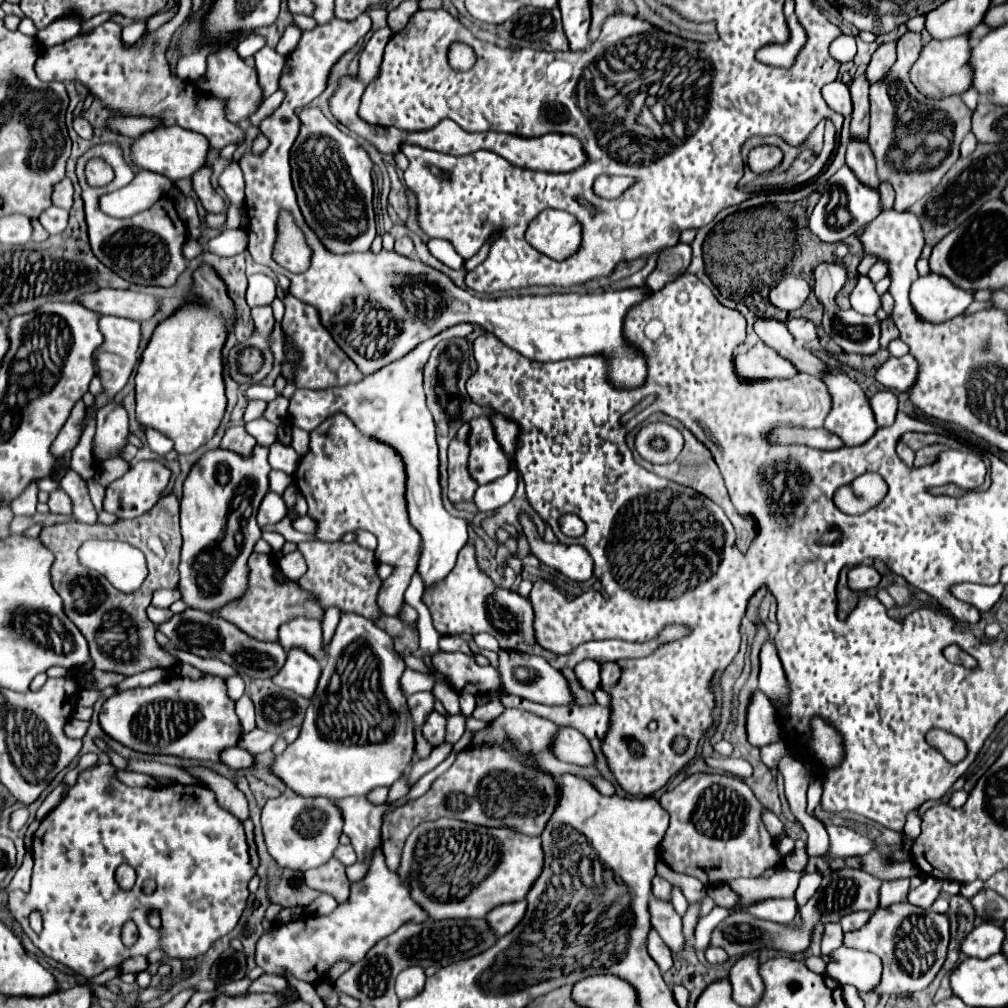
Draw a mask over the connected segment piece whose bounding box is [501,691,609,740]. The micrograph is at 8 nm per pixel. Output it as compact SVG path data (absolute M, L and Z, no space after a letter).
M506 691L503 692L501 702L505 708L519 708L539 714L557 726L573 726L577 728L585 738L603 738L609 730L609 710L605 706L543 706L521 699Z

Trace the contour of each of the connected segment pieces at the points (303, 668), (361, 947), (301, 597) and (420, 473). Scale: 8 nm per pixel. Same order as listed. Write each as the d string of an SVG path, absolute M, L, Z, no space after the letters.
M291 648L287 654L287 662L281 672L273 678L279 688L287 688L299 696L311 698L317 688L317 680L321 674L321 664L301 648Z
M377 850L367 878L351 884L351 898L347 904L337 906L333 914L323 918L311 914L289 924L277 924L257 942L255 960L267 974L283 974L283 968L287 968L299 980L313 984L331 968L331 964L339 960L355 964L365 958L371 946L393 934L399 926L407 922L423 922L427 918L427 912L411 900L411 892L407 892L407 886L399 880L399 876L385 866L383 852Z
M253 552L249 556L249 582L247 582L247 592L239 598L233 600L231 604L225 604L223 608L215 610L213 616L219 616L231 624L235 624L237 628L241 628L243 632L247 632L249 636L257 638L257 640L277 640L277 630L283 622L295 618L295 616L311 616L321 620L323 618L323 608L313 600L313 596L307 596L305 590L301 590L301 586L293 580L287 580L285 584L277 584L273 578L273 564L271 564L271 556L269 554L259 554Z
M459 324L447 328L445 332L421 342L415 350L407 356L399 358L383 366L379 372L365 376L361 382L335 386L325 390L295 390L289 410L287 410L287 424L297 426L305 432L317 428L327 416L337 412L351 418L351 422L375 440L383 440L383 444L391 444L399 456L403 456L403 464L407 468L407 514L413 528L423 538L423 550L419 556L419 574L425 586L431 586L443 580L455 566L459 550L467 544L467 522L451 516L445 512L441 504L441 488L439 488L439 460L437 460L437 442L435 442L435 424L431 418L429 408L425 406L423 394L423 366L435 348L437 342L443 338L453 336L469 336L477 326L475 324Z

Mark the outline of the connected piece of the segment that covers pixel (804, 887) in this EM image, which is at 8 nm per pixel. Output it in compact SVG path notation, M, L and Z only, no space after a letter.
M819 873L805 874L801 878L795 892L795 900L798 907L805 905L808 900L815 894L821 885L822 875Z

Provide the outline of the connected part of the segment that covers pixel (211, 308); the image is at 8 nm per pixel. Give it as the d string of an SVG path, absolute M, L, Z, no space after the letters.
M201 266L193 274L193 300L181 306L173 316L163 320L145 348L141 362L135 374L135 418L141 426L155 428L157 432L165 434L175 442L175 450L179 454L191 454L205 442L209 442L225 414L227 398L225 398L225 384L223 384L223 364L221 364L221 348L225 344L227 334L233 330L233 302L227 296L227 288L223 280L209 268Z

